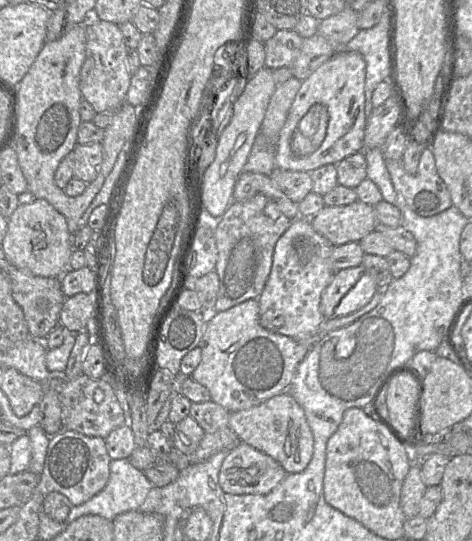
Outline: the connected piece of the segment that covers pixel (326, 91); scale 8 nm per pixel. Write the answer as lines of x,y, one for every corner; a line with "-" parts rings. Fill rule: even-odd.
337,51
302,82
276,141
275,166
311,172
364,150
366,62
357,51

